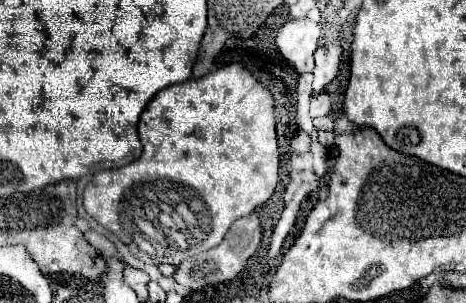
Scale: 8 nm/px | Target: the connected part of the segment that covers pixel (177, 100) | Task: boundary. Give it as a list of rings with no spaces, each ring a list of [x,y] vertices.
[[[240,63],[228,64],[228,66],[224,66],[216,72],[210,72],[198,80],[190,78],[182,84],[168,86],[166,90],[158,92],[154,96],[154,104],[150,104],[140,116],[140,140],[144,144],[144,152],[138,160],[134,160],[122,168],[102,170],[102,172],[94,174],[92,182],[86,188],[86,194],[84,194],[84,208],[96,222],[100,222],[104,228],[112,230],[130,248],[130,252],[142,262],[150,262],[156,266],[164,264],[164,262],[180,264],[208,248],[220,244],[224,234],[228,232],[230,224],[242,216],[252,214],[256,208],[266,204],[272,198],[272,194],[280,182],[280,176],[278,176],[280,152],[278,152],[278,140],[276,140],[276,130],[274,130],[274,98],[272,98],[270,90],[264,88]]]

